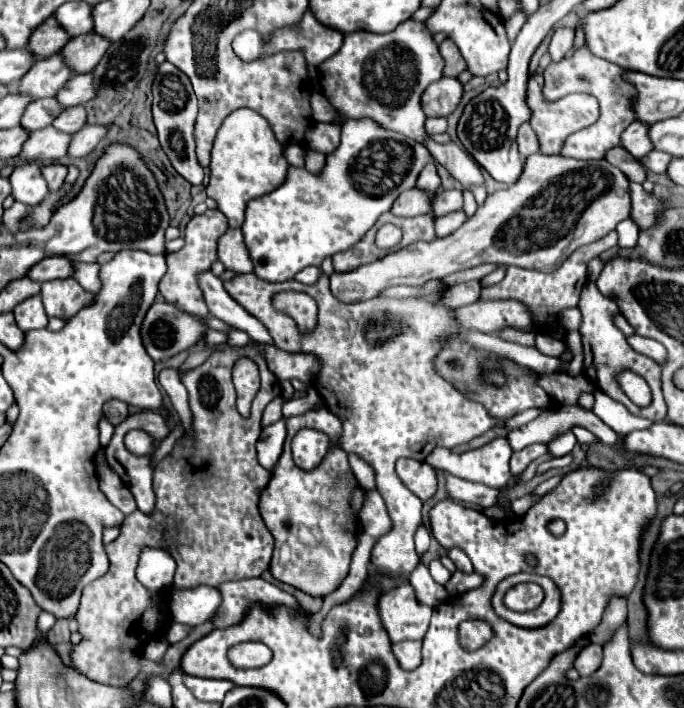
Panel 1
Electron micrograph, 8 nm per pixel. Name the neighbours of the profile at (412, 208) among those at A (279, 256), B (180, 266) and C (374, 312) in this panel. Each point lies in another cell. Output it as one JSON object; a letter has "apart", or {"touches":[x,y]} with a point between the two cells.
{"A":{"touches":[399,195]},"B":"apart","C":"apart"}

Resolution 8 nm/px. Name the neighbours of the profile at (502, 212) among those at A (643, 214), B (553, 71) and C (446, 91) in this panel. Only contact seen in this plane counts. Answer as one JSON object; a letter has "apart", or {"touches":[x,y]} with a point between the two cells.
{"A":{"touches":[630,199]},"B":{"touches":[580,159]},"C":"apart"}

